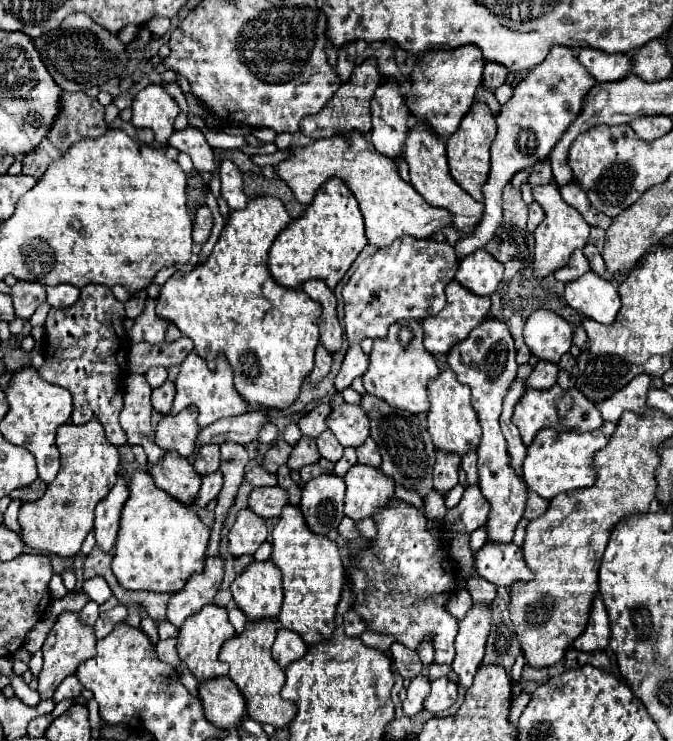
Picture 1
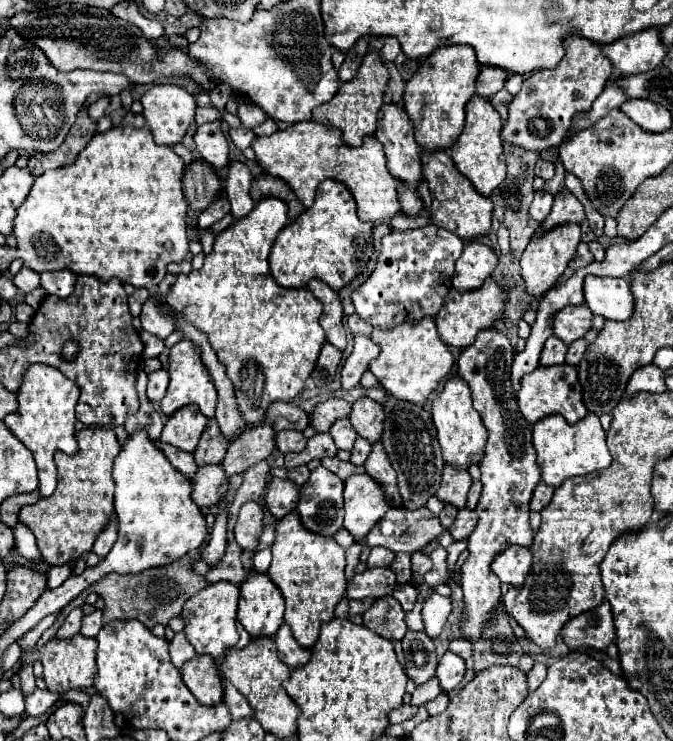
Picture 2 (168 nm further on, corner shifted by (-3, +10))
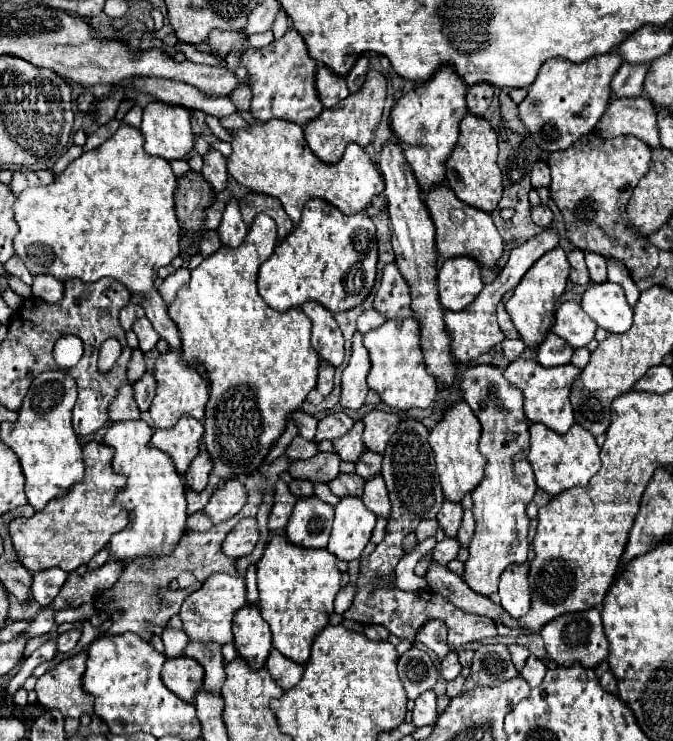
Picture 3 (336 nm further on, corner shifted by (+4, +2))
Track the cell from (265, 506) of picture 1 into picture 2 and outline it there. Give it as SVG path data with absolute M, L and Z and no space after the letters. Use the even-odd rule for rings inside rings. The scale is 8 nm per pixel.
M274 477L266 489L266 507L276 517L282 519L286 513L294 511L298 505L300 489L290 479Z

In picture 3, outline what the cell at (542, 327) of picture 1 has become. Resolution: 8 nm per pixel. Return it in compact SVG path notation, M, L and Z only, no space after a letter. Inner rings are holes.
M565 301L557 313L555 313L555 323L551 331L565 339L573 349L585 347L593 337L595 337L597 325L583 313L579 303Z

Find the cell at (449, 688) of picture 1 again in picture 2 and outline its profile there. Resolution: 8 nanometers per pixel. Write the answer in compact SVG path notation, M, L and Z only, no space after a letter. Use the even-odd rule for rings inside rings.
M448 651L436 667L436 677L440 679L440 685L442 685L444 693L454 691L464 677L464 659L458 657L456 653Z

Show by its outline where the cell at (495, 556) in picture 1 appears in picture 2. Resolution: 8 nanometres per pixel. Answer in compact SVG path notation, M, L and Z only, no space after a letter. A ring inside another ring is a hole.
M508 547L504 553L500 553L494 563L492 571L498 573L498 579L512 587L522 587L524 579L532 567L532 553L526 547Z

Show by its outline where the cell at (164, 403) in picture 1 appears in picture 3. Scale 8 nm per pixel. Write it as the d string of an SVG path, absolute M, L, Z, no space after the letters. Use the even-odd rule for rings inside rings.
M145 373L135 385L135 401L137 401L137 407L139 411L149 411L153 399L155 399L155 393L157 393L157 381L153 377L153 373Z

